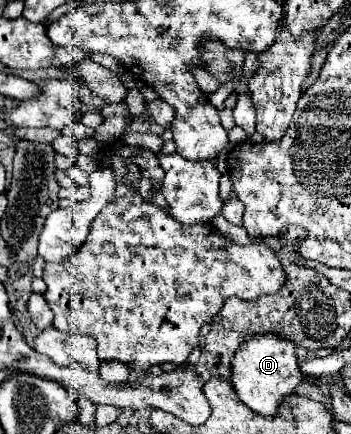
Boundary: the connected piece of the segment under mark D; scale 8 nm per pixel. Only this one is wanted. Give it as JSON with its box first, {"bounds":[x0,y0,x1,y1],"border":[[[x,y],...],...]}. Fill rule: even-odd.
{"bounds":[231,332,307,416],"border":[[[263,332],[261,336],[247,336],[237,348],[231,364],[231,382],[237,390],[243,404],[247,404],[257,414],[271,416],[277,412],[279,402],[295,392],[297,384],[303,382],[307,376],[301,374],[297,364],[297,354],[293,342],[277,336],[277,332]]]}

